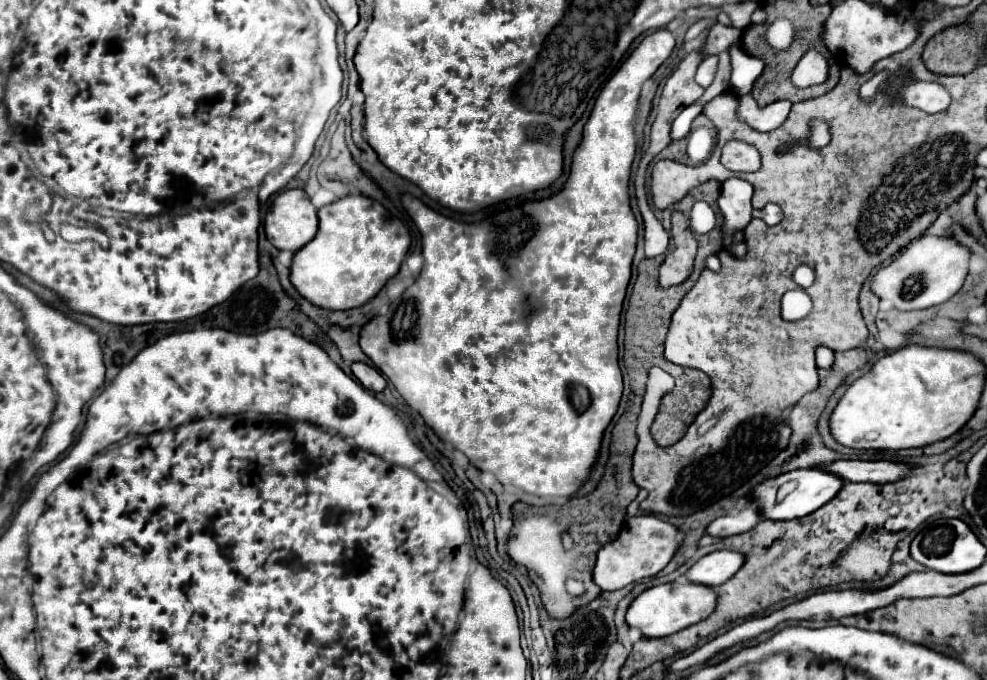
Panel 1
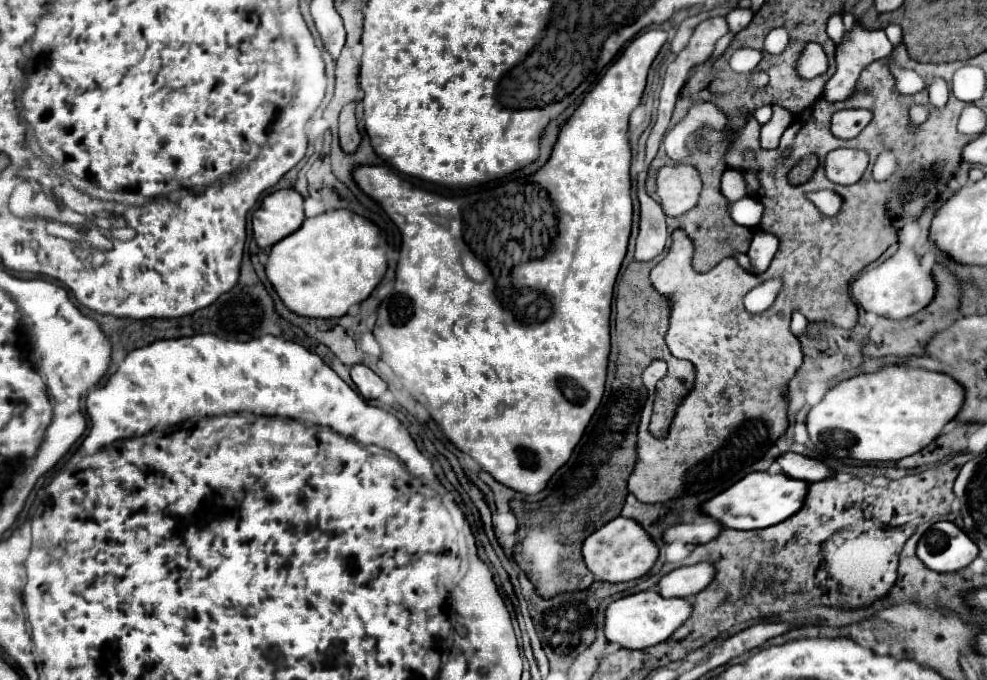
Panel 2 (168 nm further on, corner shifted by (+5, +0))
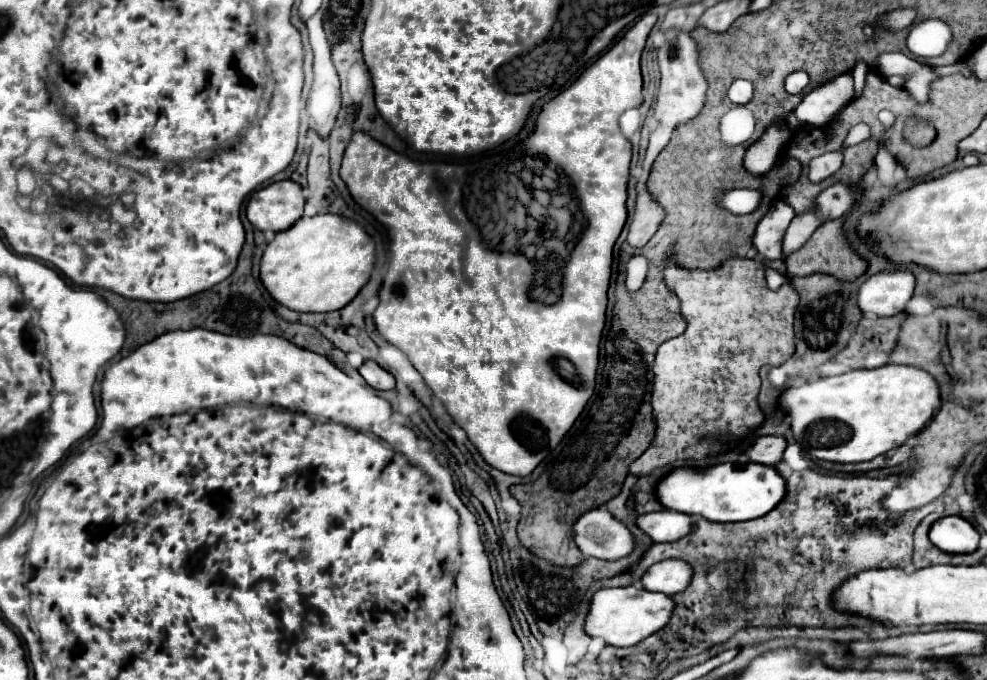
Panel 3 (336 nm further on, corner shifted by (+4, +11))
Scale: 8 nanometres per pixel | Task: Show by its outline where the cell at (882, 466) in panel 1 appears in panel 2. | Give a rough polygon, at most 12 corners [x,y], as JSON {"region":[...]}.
{"region":[[784,453],[778,463],[786,475],[822,481],[834,475],[826,463],[798,453]]}

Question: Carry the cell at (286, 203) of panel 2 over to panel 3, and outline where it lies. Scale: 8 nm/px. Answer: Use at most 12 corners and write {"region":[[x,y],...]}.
{"region":[[273,182],[251,194],[247,218],[281,232],[303,216],[297,182]]}

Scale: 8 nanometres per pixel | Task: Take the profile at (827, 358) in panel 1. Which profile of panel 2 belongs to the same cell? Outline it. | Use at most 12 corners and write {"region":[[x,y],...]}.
{"region":[[802,313],[792,315],[790,331],[796,337],[808,327],[806,317]]}

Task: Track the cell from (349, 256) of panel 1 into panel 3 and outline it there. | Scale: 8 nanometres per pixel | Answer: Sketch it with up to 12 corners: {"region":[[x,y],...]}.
{"region":[[337,214],[267,244],[259,280],[295,312],[347,306],[375,242]]}

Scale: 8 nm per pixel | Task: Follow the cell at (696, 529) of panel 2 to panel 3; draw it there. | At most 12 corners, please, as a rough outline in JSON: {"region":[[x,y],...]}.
{"region":[[657,510],[635,518],[653,542],[675,542],[691,532],[691,516]]}

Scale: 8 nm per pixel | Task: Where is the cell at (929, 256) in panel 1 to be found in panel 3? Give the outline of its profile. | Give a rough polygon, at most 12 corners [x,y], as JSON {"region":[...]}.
{"region":[[909,270],[873,274],[859,288],[863,316],[895,316],[915,288]]}

